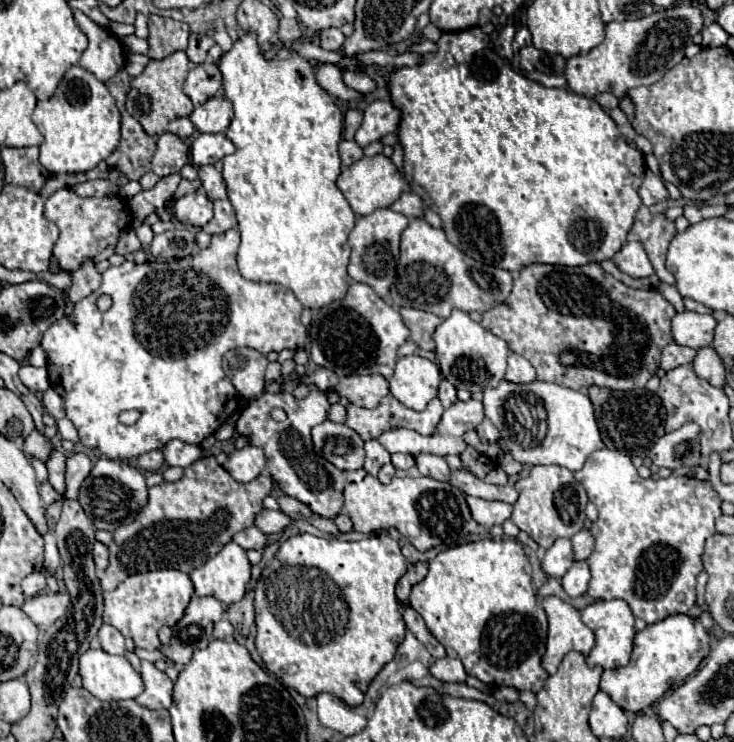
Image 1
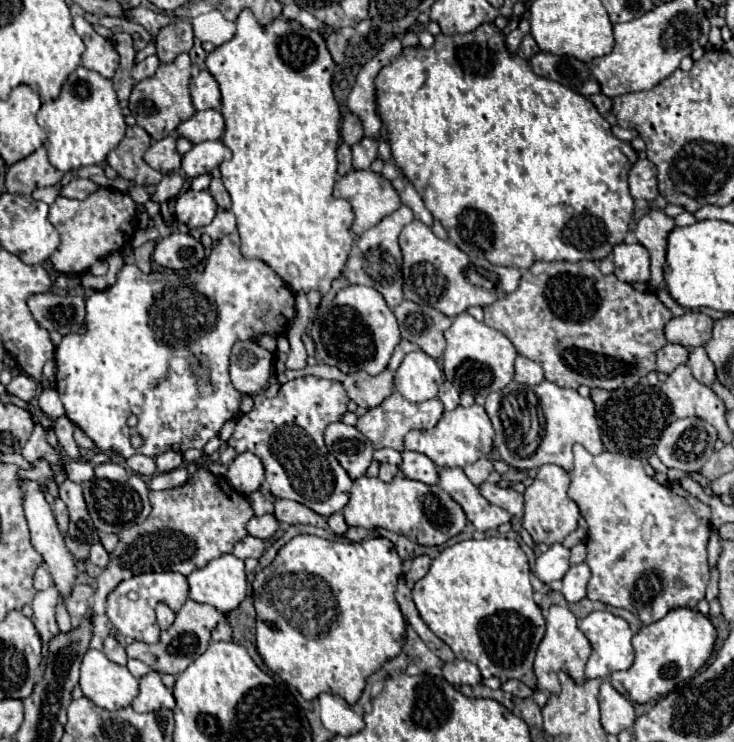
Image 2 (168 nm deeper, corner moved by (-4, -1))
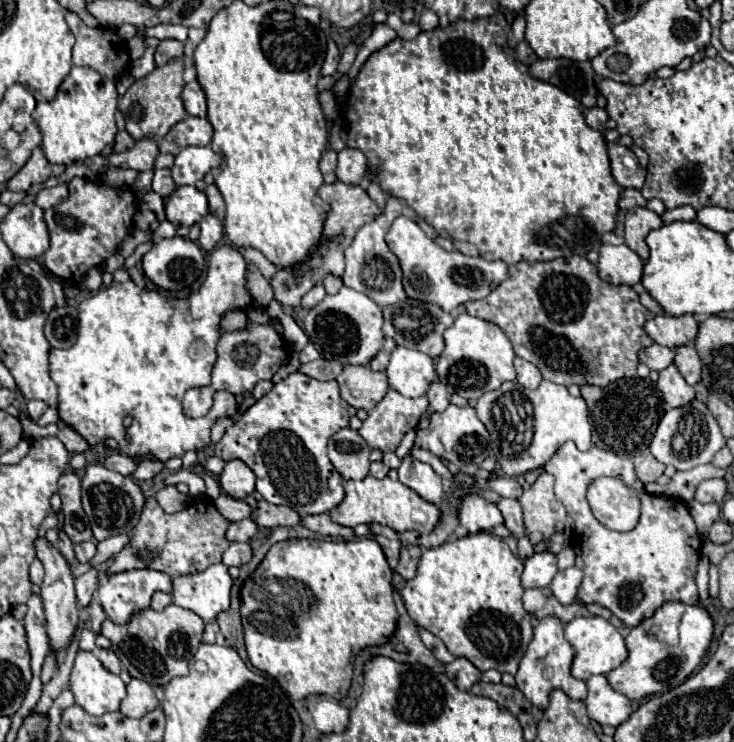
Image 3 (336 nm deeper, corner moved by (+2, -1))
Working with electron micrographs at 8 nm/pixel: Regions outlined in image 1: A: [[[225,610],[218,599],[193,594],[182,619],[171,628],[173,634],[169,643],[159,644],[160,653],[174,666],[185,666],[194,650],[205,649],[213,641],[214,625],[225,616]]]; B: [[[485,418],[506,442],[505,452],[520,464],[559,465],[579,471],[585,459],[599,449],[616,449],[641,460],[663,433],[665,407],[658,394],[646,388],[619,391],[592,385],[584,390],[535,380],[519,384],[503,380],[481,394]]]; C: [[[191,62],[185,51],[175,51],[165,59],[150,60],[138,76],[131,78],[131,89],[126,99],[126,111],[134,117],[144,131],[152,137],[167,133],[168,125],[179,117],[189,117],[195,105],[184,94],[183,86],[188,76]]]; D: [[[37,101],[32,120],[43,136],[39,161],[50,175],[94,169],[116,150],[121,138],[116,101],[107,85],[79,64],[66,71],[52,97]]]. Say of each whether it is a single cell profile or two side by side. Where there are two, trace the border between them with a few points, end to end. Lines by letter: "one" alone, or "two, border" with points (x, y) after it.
A: one
B: two, border (585, 390), (593, 409), (601, 441), (605, 447)
C: one
D: one

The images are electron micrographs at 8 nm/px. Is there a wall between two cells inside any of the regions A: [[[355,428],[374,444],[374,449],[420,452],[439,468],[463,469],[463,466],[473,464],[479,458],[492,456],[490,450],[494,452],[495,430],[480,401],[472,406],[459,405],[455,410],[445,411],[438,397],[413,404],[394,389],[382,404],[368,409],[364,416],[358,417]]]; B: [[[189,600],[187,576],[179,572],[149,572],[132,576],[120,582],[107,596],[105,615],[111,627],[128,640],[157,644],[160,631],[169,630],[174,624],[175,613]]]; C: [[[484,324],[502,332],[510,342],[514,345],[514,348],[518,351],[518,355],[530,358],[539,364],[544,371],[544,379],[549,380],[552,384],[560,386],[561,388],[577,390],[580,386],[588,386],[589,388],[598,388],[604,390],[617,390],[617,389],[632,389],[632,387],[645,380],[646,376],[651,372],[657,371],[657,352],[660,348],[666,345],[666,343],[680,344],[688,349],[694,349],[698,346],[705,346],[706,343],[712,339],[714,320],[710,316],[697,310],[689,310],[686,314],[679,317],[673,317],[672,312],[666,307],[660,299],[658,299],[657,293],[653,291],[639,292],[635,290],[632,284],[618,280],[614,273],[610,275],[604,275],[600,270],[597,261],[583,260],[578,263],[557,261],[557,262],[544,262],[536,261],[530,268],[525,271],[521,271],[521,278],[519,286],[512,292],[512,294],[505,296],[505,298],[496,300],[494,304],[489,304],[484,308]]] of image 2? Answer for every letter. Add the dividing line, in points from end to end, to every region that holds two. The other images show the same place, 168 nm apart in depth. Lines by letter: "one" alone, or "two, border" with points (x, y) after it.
A: two, border (445, 411), (432, 427), (428, 429), (414, 428), (408, 431), (403, 436), (403, 450)
B: two, border (174, 613), (162, 602), (159, 602), (154, 607), (156, 624), (161, 630)
C: two, border (672, 316), (663, 327), (663, 334), (667, 342)

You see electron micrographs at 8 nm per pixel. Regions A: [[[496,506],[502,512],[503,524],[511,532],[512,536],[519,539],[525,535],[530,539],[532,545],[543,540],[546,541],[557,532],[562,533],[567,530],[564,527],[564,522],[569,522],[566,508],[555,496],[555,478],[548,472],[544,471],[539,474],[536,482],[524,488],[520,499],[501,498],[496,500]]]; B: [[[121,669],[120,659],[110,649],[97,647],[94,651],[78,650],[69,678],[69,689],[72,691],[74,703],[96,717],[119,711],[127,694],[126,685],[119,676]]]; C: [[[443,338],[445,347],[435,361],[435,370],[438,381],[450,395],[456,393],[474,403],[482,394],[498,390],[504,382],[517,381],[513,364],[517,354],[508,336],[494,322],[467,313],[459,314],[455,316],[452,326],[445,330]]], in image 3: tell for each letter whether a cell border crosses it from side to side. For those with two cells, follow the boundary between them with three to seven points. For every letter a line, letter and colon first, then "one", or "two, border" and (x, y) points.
A: two, border (519, 499), (518, 503), (522, 511), (525, 534)
B: two, border (93, 651), (97, 659), (109, 671), (118, 675)
C: one

